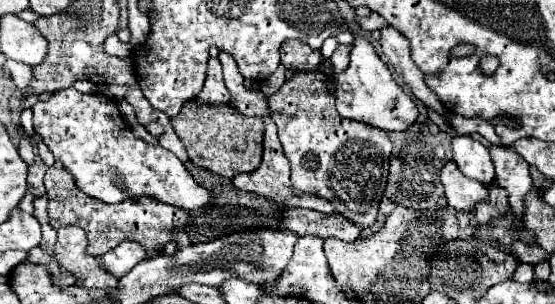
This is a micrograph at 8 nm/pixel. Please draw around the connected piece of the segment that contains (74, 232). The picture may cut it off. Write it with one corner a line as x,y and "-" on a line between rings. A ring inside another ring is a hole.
61,227
57,231
57,243
53,247
57,261
71,273
79,277
77,285
81,287
107,287
105,281
119,281
111,273
103,273
95,259
85,253
87,237
79,227

